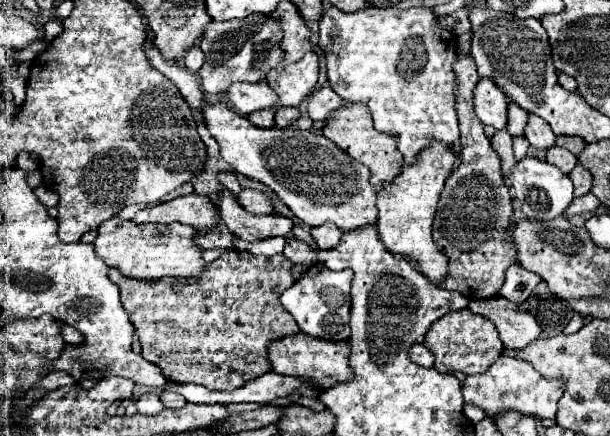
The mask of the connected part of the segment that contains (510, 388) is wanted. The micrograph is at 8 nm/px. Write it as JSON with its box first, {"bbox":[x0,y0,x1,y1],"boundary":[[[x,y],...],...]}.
{"bbox":[462,354,562,418],"boundary":[[[502,354],[484,374],[468,376],[462,384],[462,394],[466,404],[482,408],[488,418],[498,416],[500,412],[504,412],[504,408],[514,408],[524,416],[554,418],[558,400],[562,396],[562,386],[556,380],[546,380],[544,376],[540,376],[540,372],[532,368],[532,364]]]}

